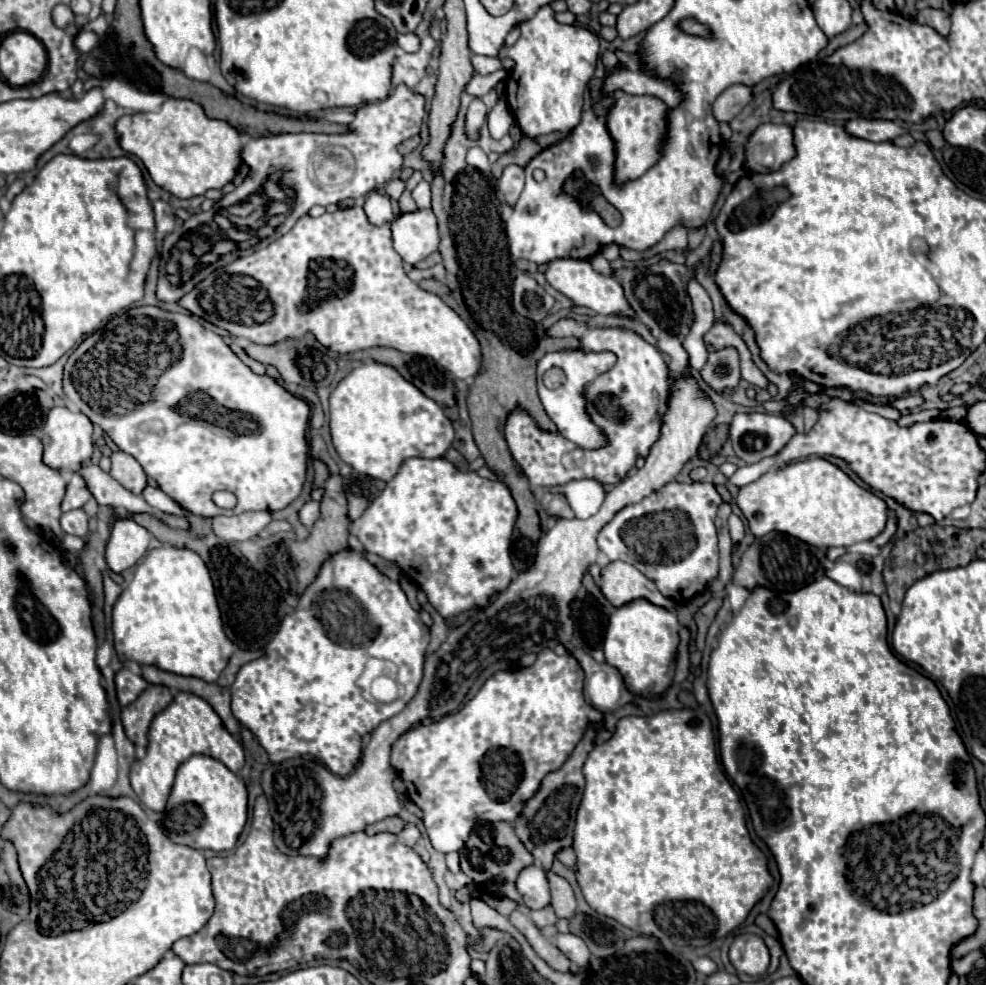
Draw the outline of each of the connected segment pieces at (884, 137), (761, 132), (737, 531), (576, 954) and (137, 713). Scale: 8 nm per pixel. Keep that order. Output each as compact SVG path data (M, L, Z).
M853 119L849 123L845 123L847 133L867 139L867 141L893 141L899 135L909 133L905 127L901 127L895 121L887 121L887 119Z
M759 125L745 145L745 167L749 173L771 173L795 157L789 125Z
M735 513L729 517L729 533L731 533L733 545L739 545L743 541L743 537L745 537L745 523Z
M559 933L557 939L555 939L555 945L559 947L559 951L563 955L567 955L577 967L583 967L587 965L589 957L591 957L591 951L589 947L585 945L585 941L573 933Z
M147 685L147 689L121 711L121 723L125 735L135 743L147 745L147 729L151 719L171 703L173 695L165 685Z

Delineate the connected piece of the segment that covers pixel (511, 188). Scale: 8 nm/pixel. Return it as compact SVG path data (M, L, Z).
M517 165L505 167L505 171L499 179L499 191L503 193L509 207L515 207L521 191L523 191L523 183L525 183L525 175L523 175L521 167L517 167Z

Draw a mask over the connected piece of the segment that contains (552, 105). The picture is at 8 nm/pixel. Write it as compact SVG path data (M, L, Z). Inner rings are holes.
M545 5L539 9L539 13L525 21L521 25L521 37L513 47L501 47L499 49L499 59L513 59L515 67L509 75L507 83L507 103L513 111L515 121L519 123L521 131L527 137L539 137L555 131L571 131L579 125L581 121L581 109L583 109L583 99L585 99L585 89L589 79L595 73L595 65L599 59L599 38L593 35L585 27L575 27L575 25L563 25L555 21L555 11Z

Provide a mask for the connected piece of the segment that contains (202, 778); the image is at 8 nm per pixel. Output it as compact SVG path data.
M193 755L179 765L161 825L163 833L191 849L229 851L235 847L247 821L247 789L221 761L207 755Z

